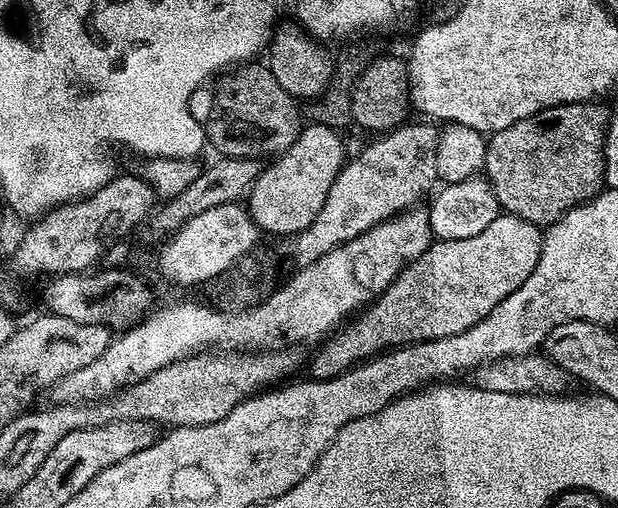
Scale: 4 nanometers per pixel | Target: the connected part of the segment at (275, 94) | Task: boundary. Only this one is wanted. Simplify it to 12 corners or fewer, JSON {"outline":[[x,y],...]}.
{"outline":[[250,62],[214,96],[211,149],[261,161],[304,127],[299,101]]}

